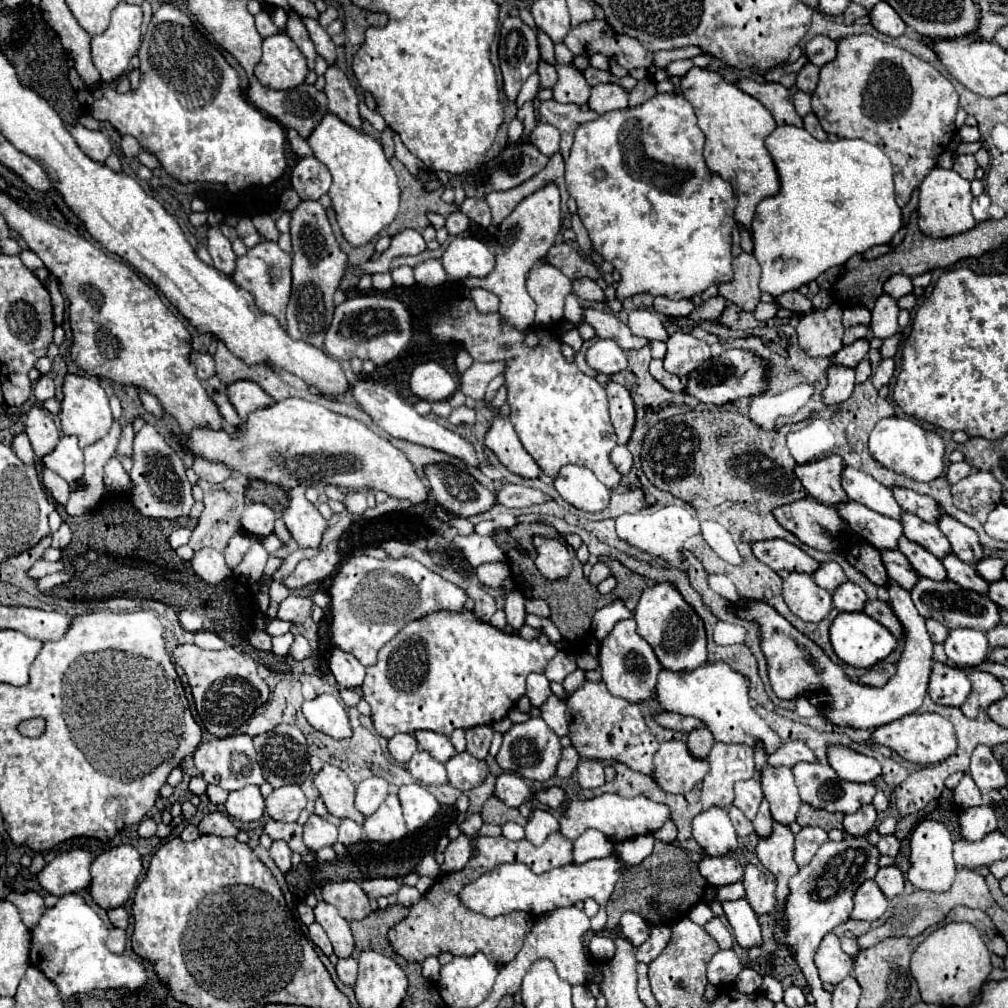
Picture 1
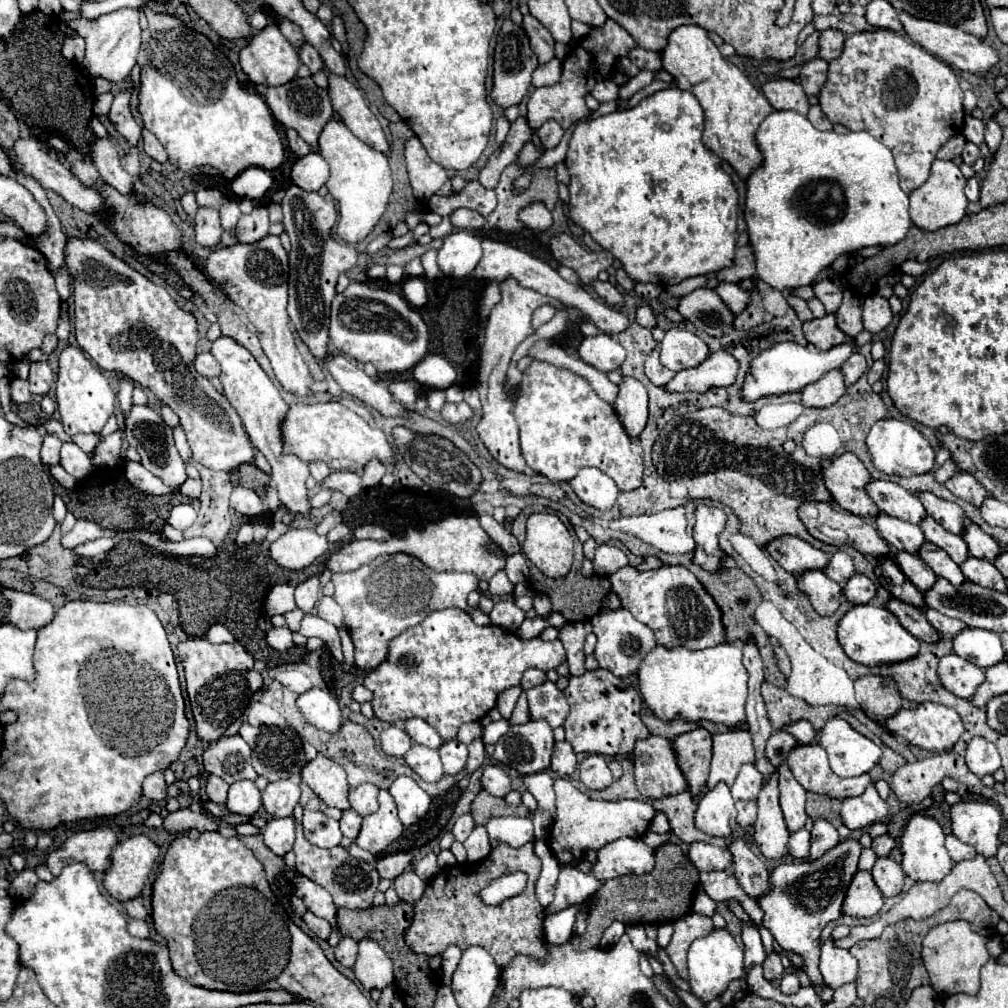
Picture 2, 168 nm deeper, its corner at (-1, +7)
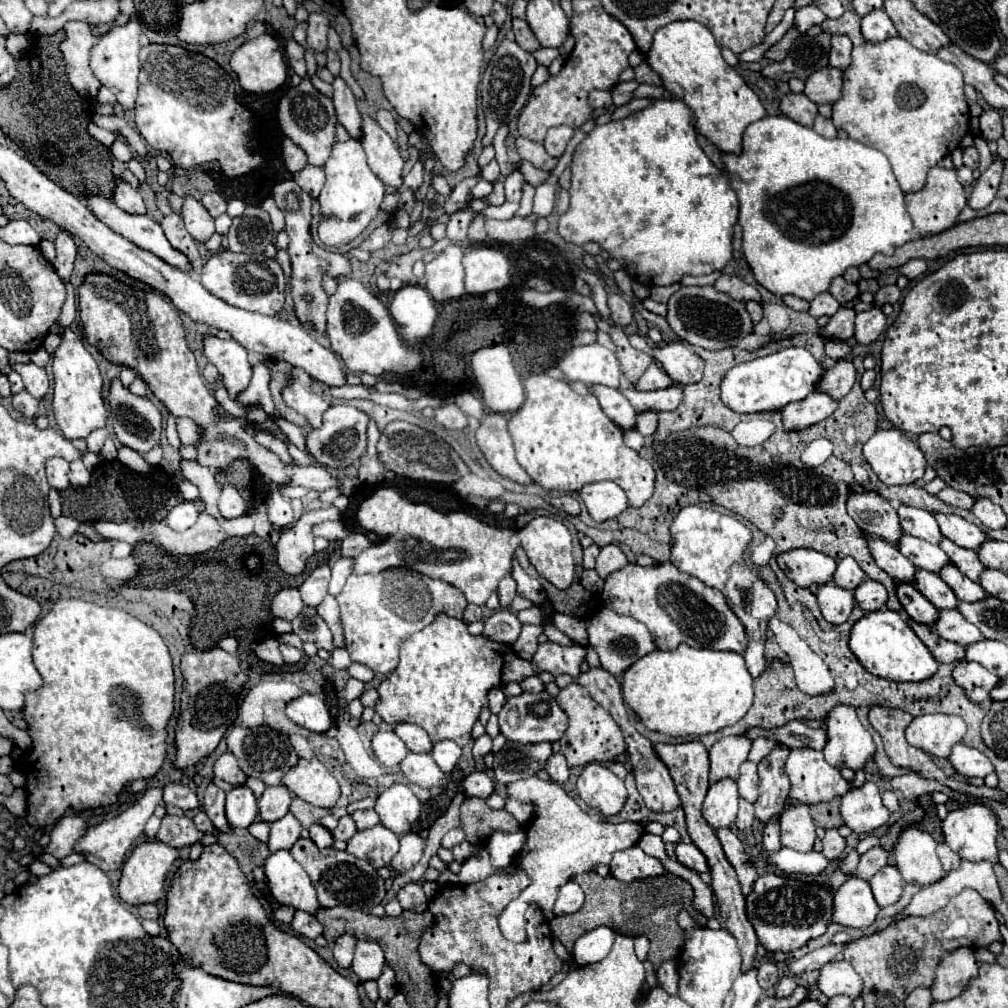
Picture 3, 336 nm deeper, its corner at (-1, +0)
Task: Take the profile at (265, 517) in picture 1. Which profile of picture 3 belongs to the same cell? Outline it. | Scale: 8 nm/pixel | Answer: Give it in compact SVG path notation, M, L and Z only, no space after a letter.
M222 487L220 493L220 501L218 501L218 509L222 513L222 517L240 517L248 511L246 501L240 497L240 493L234 487Z

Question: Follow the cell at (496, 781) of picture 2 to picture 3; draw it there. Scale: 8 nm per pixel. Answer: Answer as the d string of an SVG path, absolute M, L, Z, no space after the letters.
M474 771L470 773L464 781L464 795L466 797L480 797L480 799L486 799L492 791L494 791L494 781L486 775L486 773L480 773L480 771Z

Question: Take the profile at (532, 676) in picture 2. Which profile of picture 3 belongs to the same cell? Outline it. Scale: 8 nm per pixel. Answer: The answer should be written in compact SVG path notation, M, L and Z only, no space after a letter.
M532 675L532 677L524 679L524 681L520 681L520 687L522 687L522 691L532 691L532 693L544 691L544 683L542 683L536 675Z

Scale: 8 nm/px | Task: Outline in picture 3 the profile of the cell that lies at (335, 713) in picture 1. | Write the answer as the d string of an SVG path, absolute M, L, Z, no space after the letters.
M304 693L286 705L286 715L300 727L314 733L326 733L332 725L324 695Z

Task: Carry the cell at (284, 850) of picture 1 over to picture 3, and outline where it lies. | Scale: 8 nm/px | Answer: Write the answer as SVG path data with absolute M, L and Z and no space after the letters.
M292 813L270 823L270 841L268 841L270 851L290 849L296 843L296 839L300 837L300 831L302 831L302 825Z

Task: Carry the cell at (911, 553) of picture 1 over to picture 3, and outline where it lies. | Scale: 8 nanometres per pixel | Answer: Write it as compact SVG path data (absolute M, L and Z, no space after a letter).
M946 565L942 571L940 571L940 577L944 579L944 583L954 591L954 595L960 599L960 601L966 601L966 603L974 603L974 601L984 601L988 599L990 595L982 589L980 583L968 579L958 567L954 565Z

